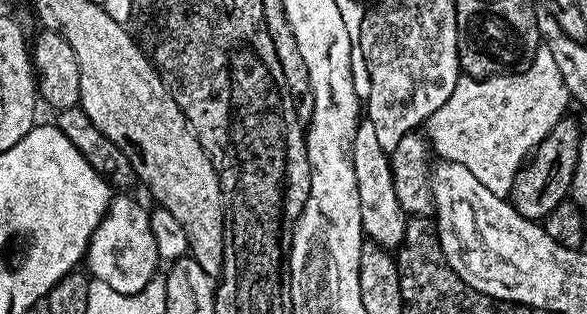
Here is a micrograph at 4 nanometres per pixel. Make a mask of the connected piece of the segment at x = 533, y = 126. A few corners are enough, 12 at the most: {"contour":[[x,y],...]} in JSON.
{"contour":[[541,44],[526,70],[458,77],[423,126],[438,159],[508,195],[571,106]]}

